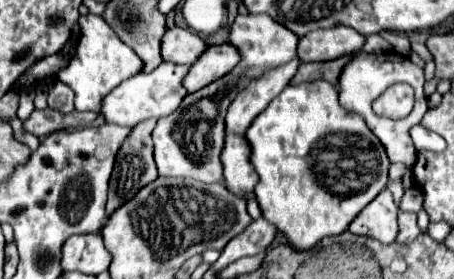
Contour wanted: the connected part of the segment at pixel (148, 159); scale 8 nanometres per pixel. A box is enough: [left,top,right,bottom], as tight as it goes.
[106,119,158,219]

